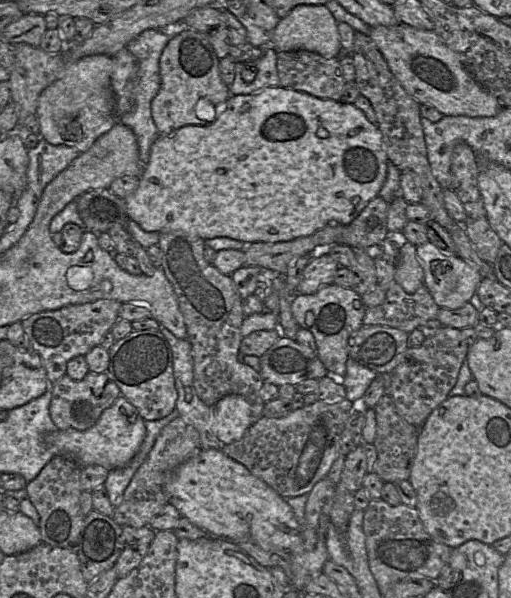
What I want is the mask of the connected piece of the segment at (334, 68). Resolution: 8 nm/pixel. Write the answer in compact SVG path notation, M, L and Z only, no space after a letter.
M306 50L278 53L277 70L283 88L303 92L320 99L340 101L346 85L339 58L325 58Z

